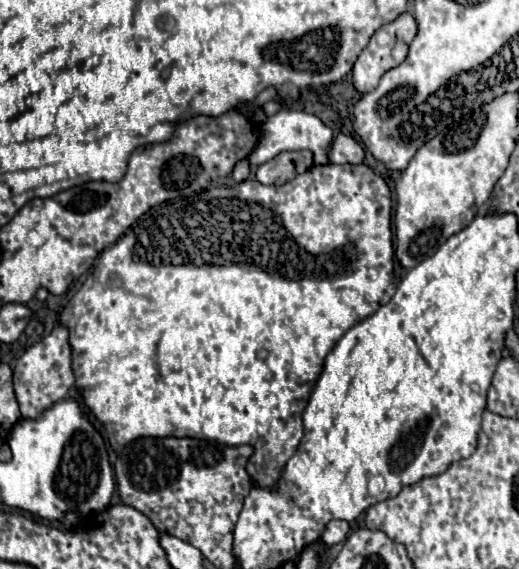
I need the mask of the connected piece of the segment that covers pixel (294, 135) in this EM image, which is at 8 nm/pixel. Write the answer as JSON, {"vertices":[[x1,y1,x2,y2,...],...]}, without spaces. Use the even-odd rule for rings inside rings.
{"vertices":[[282,106,274,116,266,118,266,122,260,126,260,132,264,132,264,136,260,136,260,144,256,144,256,148,248,154,248,162,252,166,260,166,286,150,312,150,318,160,328,162,326,154,332,144,332,130,324,126,314,114]]}

